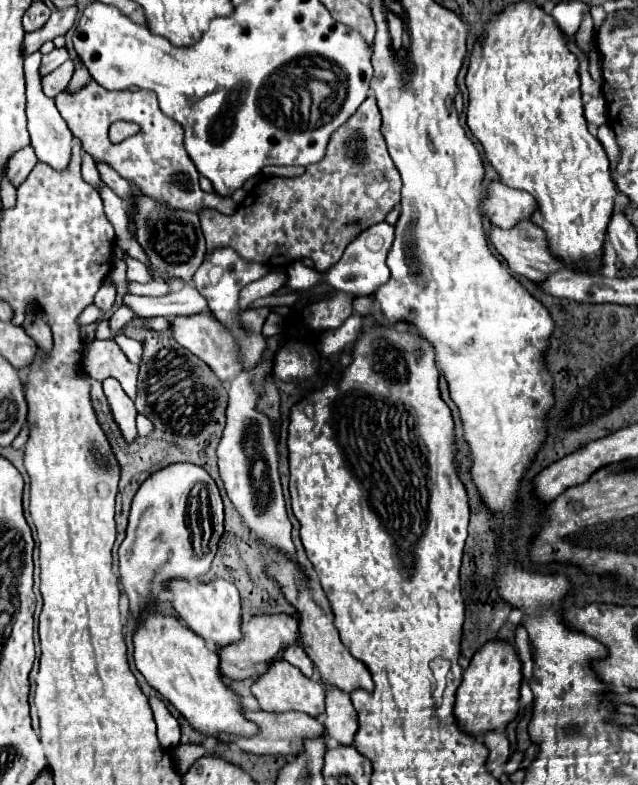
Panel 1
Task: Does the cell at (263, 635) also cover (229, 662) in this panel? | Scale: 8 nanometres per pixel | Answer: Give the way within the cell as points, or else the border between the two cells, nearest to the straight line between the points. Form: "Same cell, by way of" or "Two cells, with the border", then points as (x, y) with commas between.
Same cell, by way of (245, 651)

